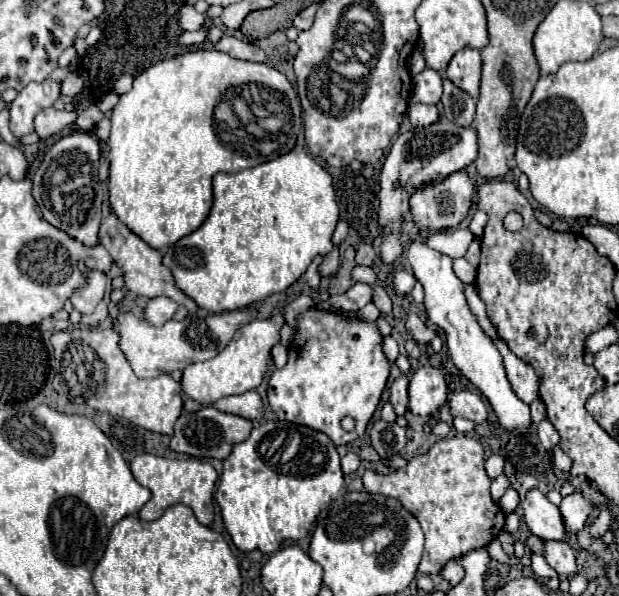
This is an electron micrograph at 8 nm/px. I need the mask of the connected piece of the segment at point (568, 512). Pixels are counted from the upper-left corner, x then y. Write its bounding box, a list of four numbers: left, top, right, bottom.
[560,492,592,534]

